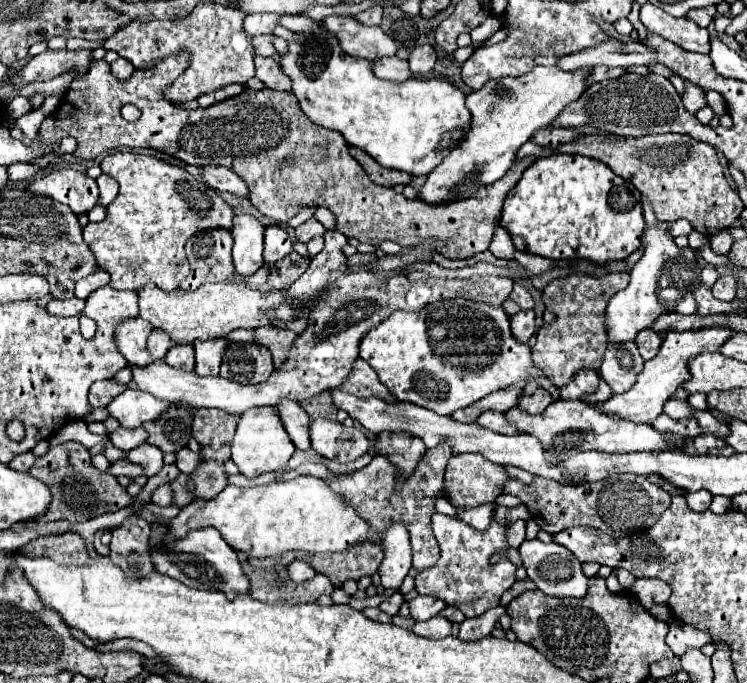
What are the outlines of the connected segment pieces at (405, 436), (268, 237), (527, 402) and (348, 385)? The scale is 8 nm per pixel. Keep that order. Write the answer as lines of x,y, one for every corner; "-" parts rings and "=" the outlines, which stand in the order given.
380,433
374,441
374,447
376,453
390,457
390,461
398,467
402,477
414,471
416,463
420,461
426,449
422,439
410,433
=
278,225
266,227
266,233
264,233
264,263
276,263
282,257
286,257
290,251
292,251
292,241
290,241
288,233
=
544,391
544,393
536,393
536,397
520,397
516,407
522,409
522,411
526,411
526,413
530,413
530,415
538,415
538,413
542,413
550,403
552,403
552,397
550,397
548,391
=
356,359
350,377
342,383
342,389
346,389
348,393
354,393
358,397
378,397
388,403
396,403
396,399
380,383
374,369
368,363
364,363
362,359

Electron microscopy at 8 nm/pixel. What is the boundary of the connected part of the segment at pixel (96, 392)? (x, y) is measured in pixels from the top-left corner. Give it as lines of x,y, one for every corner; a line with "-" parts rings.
104,379
104,381
94,381
90,387
90,401
96,407
104,407
108,405
116,395
120,395
124,389
128,389
128,385
118,383
114,379

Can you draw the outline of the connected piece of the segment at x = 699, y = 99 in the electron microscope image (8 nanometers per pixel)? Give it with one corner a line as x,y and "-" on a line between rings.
686,81
686,91
682,95
682,103
684,107
690,111
690,113
696,113
700,107
706,105
706,99
704,99
704,89
692,85
690,81

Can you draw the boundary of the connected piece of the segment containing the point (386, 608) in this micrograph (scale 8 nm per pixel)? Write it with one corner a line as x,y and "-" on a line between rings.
394,593
394,595
386,597
386,599
380,603
380,609
382,609
384,613
388,613
388,615
396,615
398,609
400,609
400,605
402,605
402,601
404,601
404,595
402,595
402,593

